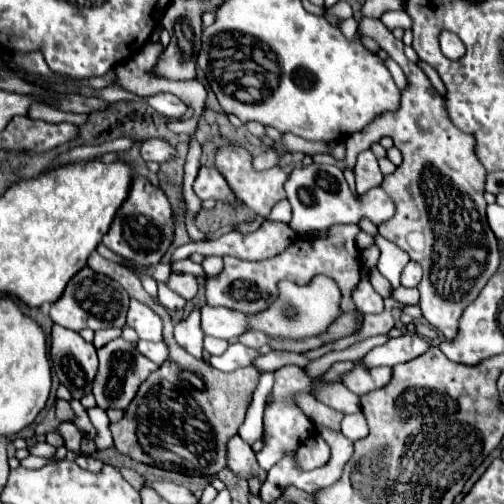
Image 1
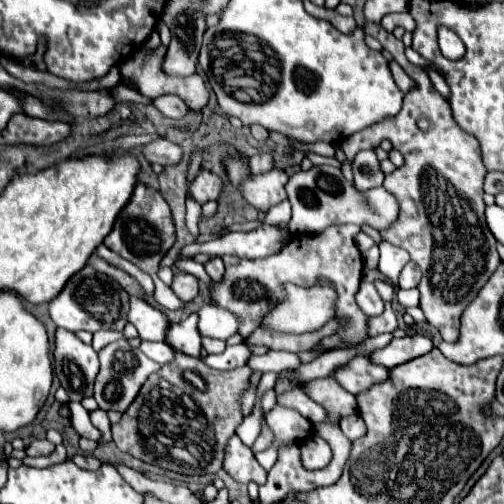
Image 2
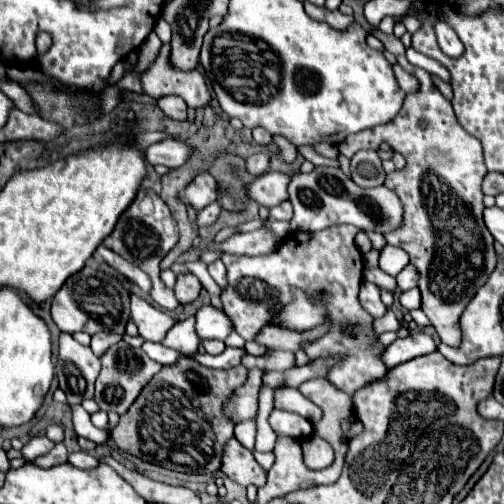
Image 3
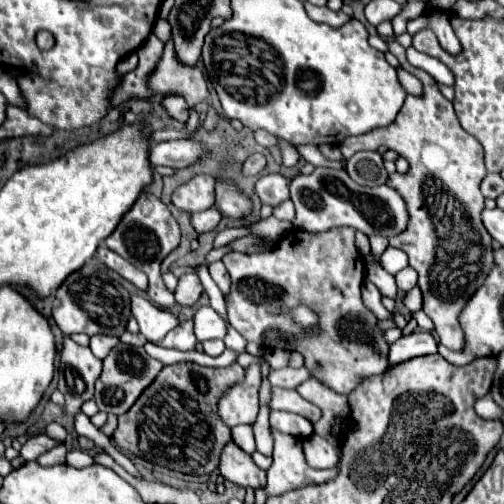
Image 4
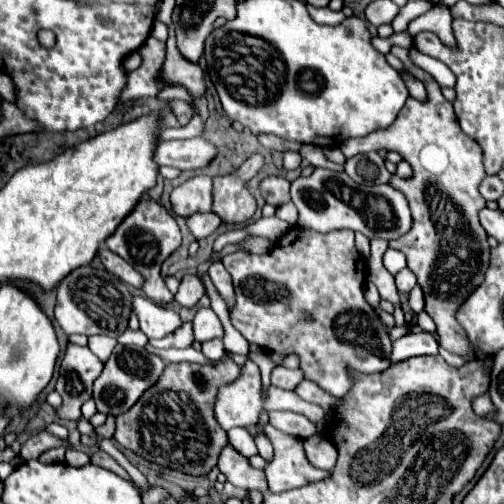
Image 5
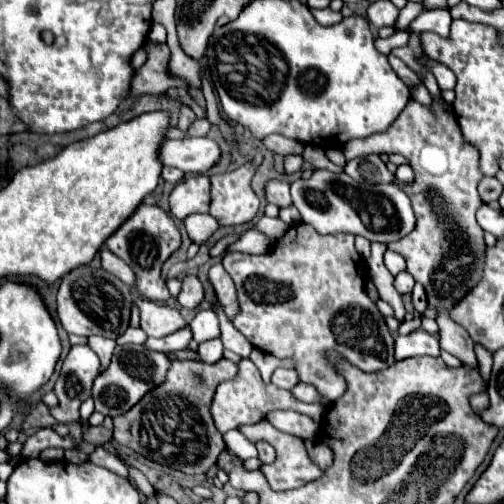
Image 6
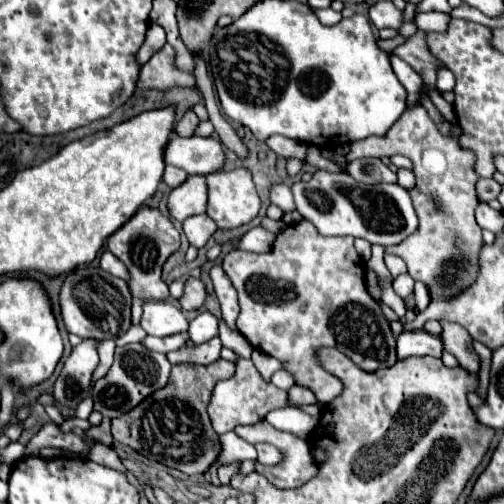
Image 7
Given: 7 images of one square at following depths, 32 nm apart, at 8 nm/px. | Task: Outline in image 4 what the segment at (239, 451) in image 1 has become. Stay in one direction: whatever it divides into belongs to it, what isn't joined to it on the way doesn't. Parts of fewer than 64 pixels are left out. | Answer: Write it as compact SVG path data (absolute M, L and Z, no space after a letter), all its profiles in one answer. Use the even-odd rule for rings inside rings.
M228 442L220 456L220 474L242 488L264 488L266 486L266 472L260 470L252 458L242 452L238 446Z

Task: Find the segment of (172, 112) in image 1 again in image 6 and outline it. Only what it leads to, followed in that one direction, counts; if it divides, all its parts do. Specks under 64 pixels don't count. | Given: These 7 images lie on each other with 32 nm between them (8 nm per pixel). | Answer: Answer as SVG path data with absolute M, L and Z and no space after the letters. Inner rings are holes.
M182 106L182 110L180 110L180 120L178 120L178 130L186 132L186 130L192 126L194 120L196 120L196 114L192 112L192 108Z

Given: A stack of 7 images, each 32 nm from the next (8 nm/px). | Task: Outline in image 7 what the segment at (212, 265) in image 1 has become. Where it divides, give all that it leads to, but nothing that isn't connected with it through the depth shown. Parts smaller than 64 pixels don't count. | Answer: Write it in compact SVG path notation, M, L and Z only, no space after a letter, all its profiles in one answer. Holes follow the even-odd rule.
M220 266L212 268L210 272L212 276L212 282L214 282L214 292L220 300L220 306L222 306L222 318L224 322L236 330L236 316L238 316L238 298L236 298L236 290L232 288L232 282L224 276L224 270Z

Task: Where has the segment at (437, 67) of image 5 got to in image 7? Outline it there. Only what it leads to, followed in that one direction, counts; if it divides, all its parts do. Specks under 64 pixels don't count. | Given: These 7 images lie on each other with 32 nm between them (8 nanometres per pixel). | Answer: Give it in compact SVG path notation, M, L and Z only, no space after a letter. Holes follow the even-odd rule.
M444 68L444 72L440 72L440 76L438 76L438 80L436 80L436 88L438 88L440 94L450 92L450 90L454 88L454 74Z

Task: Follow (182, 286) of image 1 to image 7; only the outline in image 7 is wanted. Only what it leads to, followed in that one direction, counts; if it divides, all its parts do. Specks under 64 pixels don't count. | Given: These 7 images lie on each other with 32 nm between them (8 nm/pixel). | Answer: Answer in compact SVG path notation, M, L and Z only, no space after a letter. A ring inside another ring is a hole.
M190 278L184 286L184 296L180 300L182 310L198 310L206 302L206 286L198 278Z

